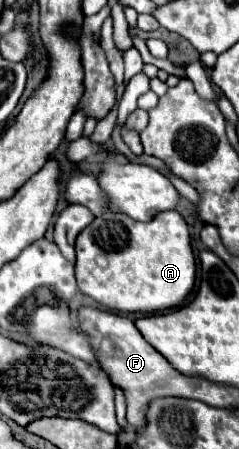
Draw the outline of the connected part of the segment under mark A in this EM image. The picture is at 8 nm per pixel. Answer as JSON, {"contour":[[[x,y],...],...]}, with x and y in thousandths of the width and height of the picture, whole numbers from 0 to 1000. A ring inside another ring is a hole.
{"contour":[[[690,468],[632,494],[573,494],[506,472],[406,481],[314,539],[314,606],[331,646],[473,695],[690,695],[757,682],[816,637],[816,570],[774,486],[741,468]]]}

